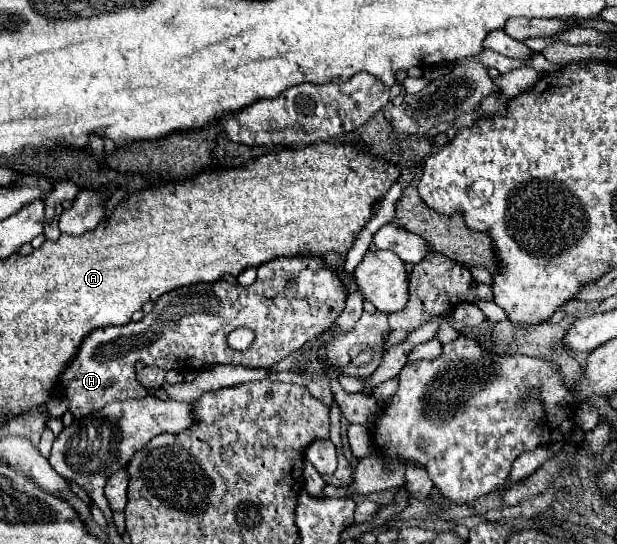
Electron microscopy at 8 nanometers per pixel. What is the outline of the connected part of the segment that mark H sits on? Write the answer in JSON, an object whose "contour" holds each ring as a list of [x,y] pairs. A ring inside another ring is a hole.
{"contour":[[[278,257],[258,267],[258,277],[250,287],[230,285],[226,281],[214,281],[204,285],[188,285],[180,287],[172,293],[166,293],[154,303],[154,309],[142,317],[138,323],[128,323],[122,327],[104,327],[96,329],[84,337],[76,359],[62,373],[62,383],[66,385],[62,397],[70,401],[70,411],[74,417],[84,417],[94,413],[96,409],[112,403],[128,399],[128,391],[136,391],[132,387],[132,371],[134,363],[140,359],[146,365],[162,365],[162,369],[202,369],[208,365],[244,365],[250,369],[272,367],[278,361],[286,359],[290,353],[298,351],[308,339],[316,339],[322,335],[336,317],[344,311],[348,297],[348,289],[342,283],[336,269],[328,267],[322,257]],[[236,327],[250,327],[256,335],[254,343],[246,351],[234,351],[226,343],[226,335]]]}

